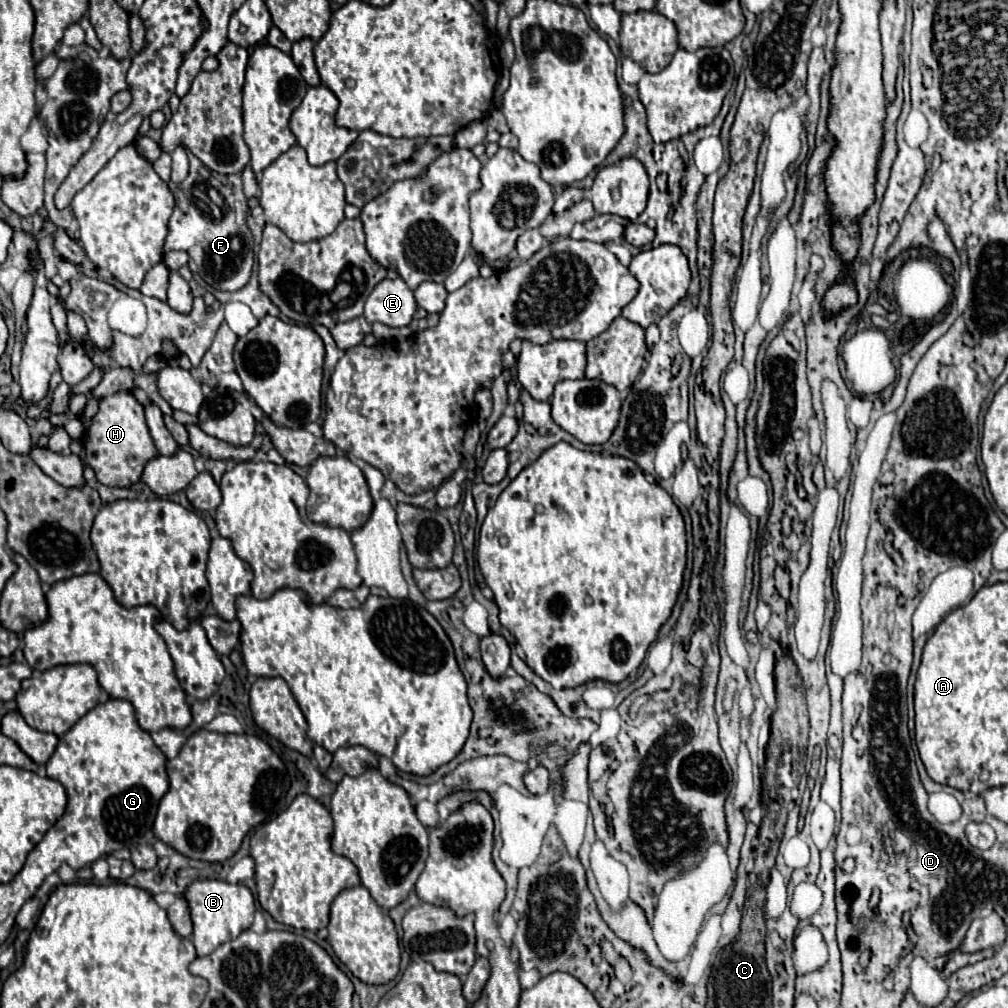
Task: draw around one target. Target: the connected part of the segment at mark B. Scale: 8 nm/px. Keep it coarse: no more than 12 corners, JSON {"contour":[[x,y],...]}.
{"contour":[[195,880],[183,892],[193,946],[211,954],[253,924],[243,884]]}

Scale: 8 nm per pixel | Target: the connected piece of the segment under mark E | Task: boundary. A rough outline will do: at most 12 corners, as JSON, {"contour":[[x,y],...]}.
{"contour":[[401,278],[381,280],[365,302],[369,324],[401,328],[417,302]]}

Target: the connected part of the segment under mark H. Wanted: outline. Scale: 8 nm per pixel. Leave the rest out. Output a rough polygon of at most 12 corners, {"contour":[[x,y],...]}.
{"contour":[[127,390],[99,400],[81,442],[105,486],[139,482],[157,448]]}

